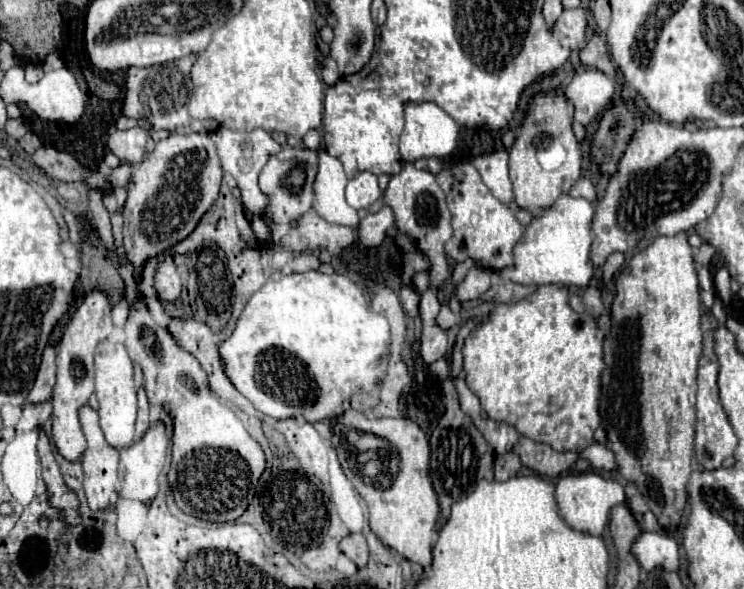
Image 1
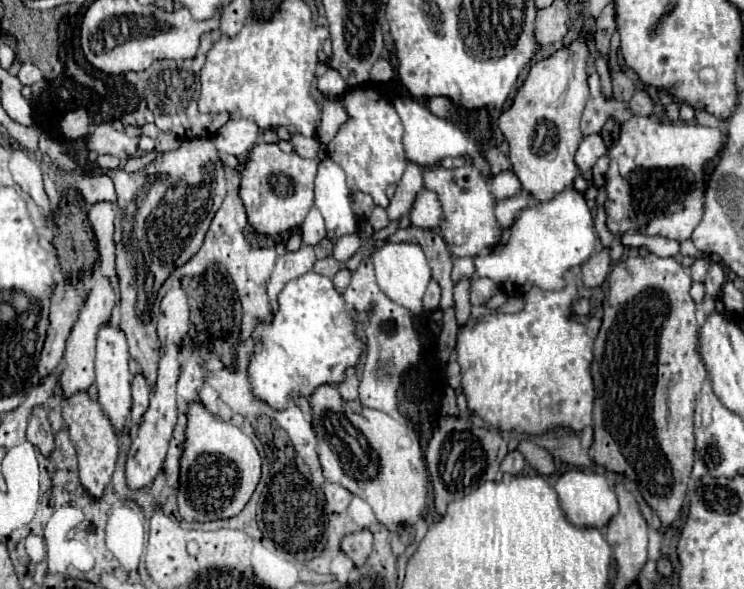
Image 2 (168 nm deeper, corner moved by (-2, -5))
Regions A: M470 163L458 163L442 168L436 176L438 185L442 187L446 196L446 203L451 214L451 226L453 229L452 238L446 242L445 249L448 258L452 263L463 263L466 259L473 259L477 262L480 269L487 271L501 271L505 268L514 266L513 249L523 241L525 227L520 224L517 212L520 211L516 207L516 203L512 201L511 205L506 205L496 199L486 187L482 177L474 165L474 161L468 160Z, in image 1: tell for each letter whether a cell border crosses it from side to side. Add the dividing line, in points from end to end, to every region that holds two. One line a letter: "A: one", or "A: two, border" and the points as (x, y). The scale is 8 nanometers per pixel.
A: one

